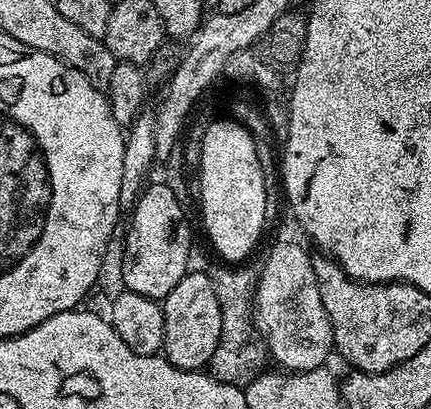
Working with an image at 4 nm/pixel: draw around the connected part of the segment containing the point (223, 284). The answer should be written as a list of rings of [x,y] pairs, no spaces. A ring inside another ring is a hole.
[[[218,264],[215,270],[209,271],[212,284],[216,288],[216,296],[220,300],[222,313],[222,331],[220,344],[216,344],[216,352],[212,352],[209,373],[233,386],[245,387],[252,379],[267,369],[268,351],[266,340],[256,325],[256,287],[259,271],[242,264],[231,268],[226,264]]]

